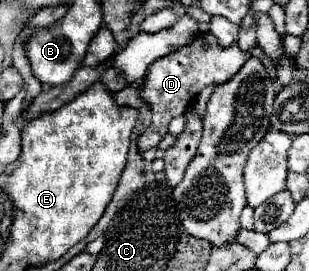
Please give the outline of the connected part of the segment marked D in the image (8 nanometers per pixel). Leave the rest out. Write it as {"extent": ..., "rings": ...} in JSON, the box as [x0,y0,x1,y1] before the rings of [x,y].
{"extent":[138,33,246,151],"rings":[[[200,33],[192,43],[180,47],[178,51],[156,59],[148,71],[146,71],[146,81],[140,87],[142,99],[150,105],[152,109],[152,123],[146,129],[144,135],[138,137],[138,149],[146,151],[148,147],[156,147],[160,139],[168,133],[168,123],[186,111],[186,107],[196,99],[196,95],[202,91],[204,85],[210,83],[224,83],[232,79],[240,67],[244,65],[246,55],[238,49],[238,45],[230,47],[220,47],[218,39],[212,33]]]}

